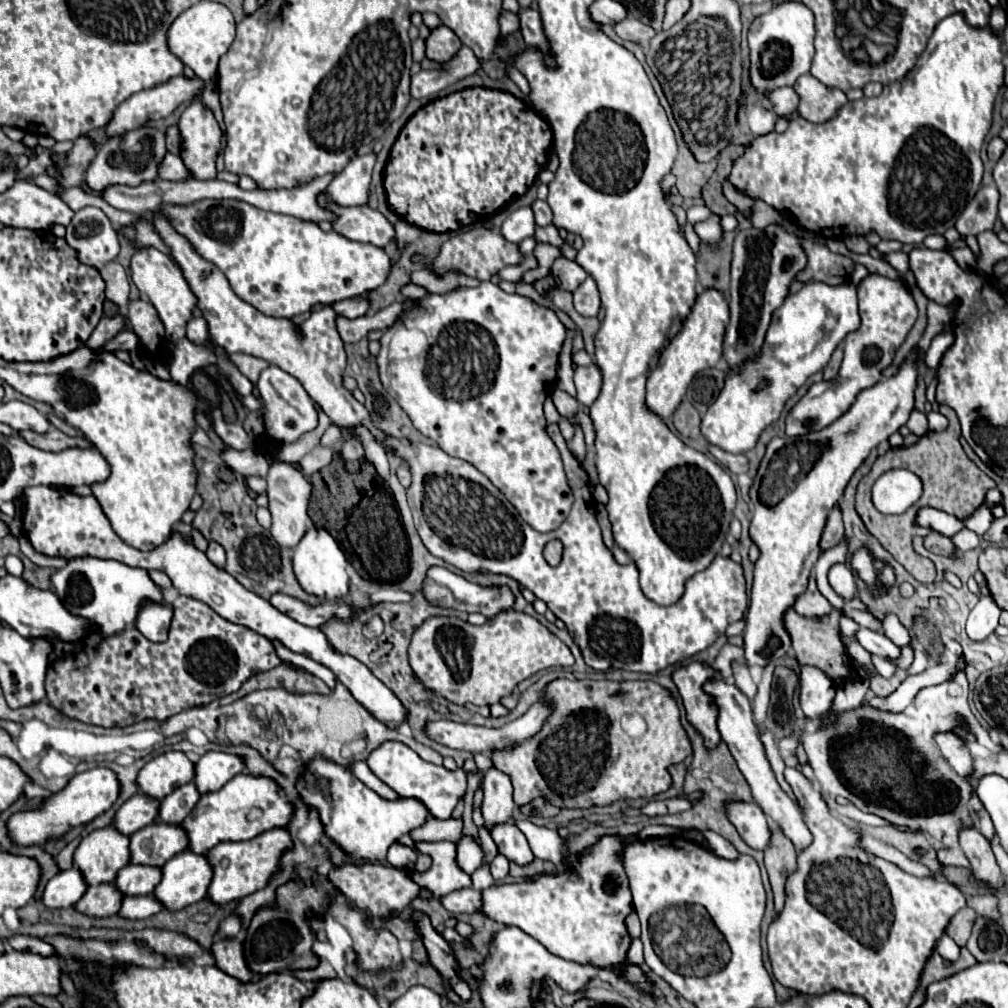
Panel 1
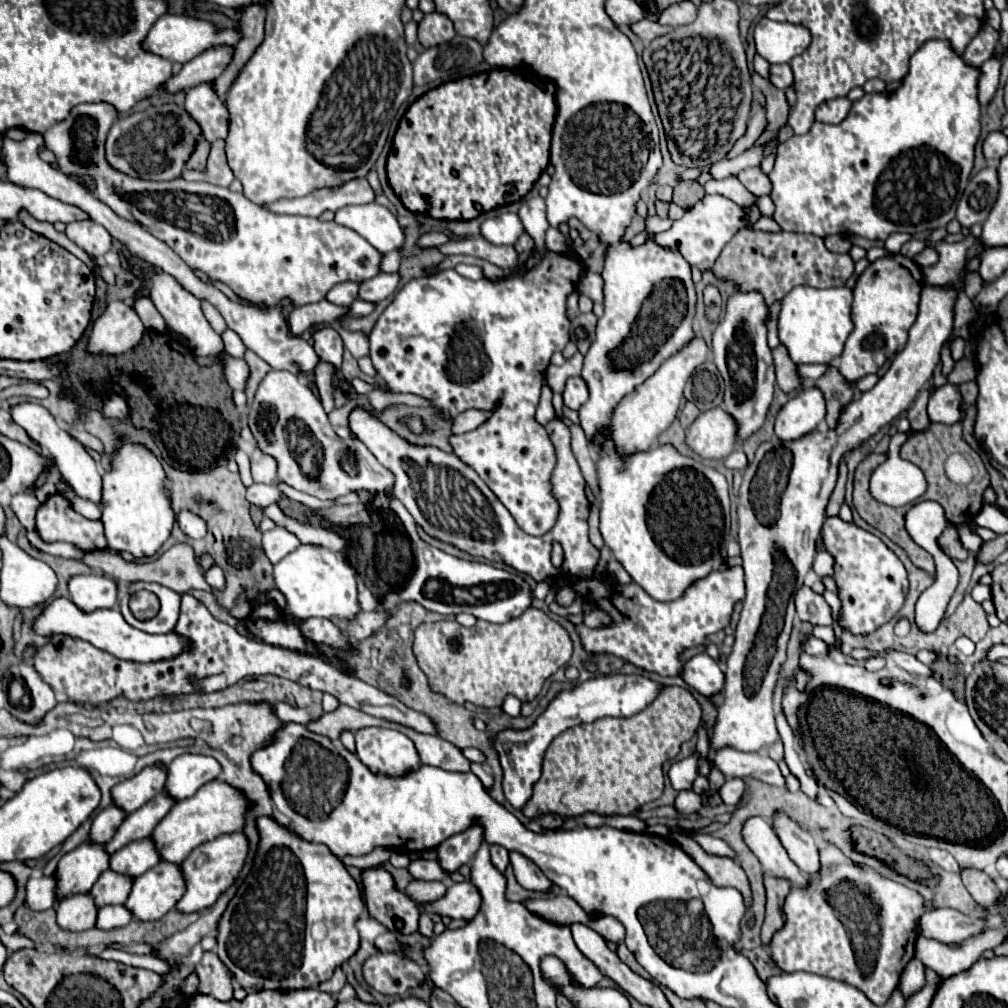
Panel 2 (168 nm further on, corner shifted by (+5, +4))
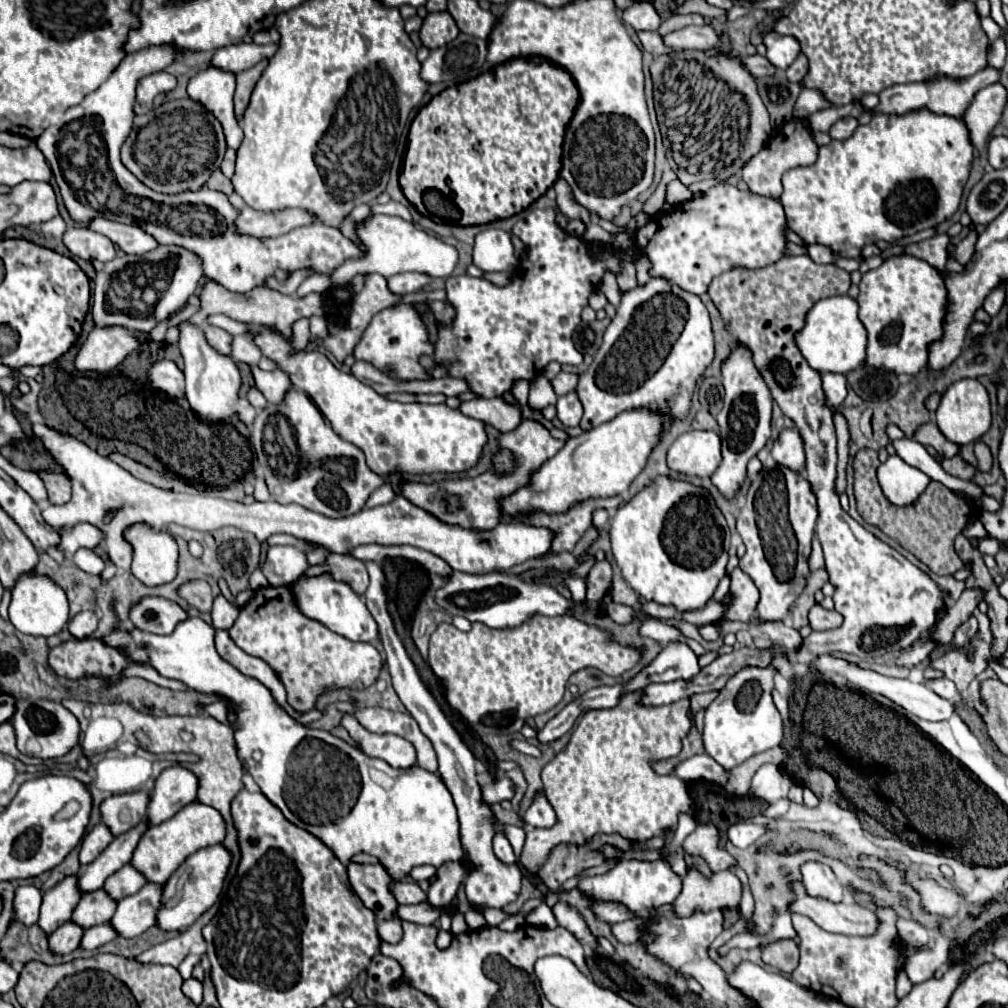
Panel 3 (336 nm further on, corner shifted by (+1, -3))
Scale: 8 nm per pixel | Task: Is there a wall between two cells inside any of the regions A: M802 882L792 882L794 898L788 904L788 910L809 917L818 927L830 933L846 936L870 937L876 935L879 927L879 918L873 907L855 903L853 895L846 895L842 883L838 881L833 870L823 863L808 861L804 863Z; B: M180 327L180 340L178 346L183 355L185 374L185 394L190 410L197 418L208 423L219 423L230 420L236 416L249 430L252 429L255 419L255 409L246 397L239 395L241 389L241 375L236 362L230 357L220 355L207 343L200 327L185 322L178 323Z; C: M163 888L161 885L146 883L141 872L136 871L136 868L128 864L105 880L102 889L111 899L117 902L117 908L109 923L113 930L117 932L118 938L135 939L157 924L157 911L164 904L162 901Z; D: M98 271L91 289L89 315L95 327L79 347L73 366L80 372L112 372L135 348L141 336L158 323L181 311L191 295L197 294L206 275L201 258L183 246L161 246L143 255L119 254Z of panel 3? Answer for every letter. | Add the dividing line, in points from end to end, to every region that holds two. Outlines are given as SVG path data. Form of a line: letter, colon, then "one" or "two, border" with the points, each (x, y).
A: two, border (802, 881), (804, 890), (809, 895), (824, 898), (830, 902), (840, 902), (845, 894)
B: one
C: two, border (146, 884), (131, 894), (117, 902)
D: two, border (95, 326), (123, 326), (131, 333), (137, 335)

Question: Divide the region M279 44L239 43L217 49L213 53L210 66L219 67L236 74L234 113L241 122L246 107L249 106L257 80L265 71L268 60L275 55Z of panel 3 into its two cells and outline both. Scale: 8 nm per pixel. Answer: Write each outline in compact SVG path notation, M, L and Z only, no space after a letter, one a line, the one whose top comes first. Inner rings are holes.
M255 42L229 45L214 51L209 65L233 74L241 73L264 59L271 59L278 47L279 44L275 43L259 45Z
M264 59L257 63L257 65L254 65L254 67L250 67L250 69L245 69L245 71L236 74L234 113L238 122L241 122L246 107L249 106L250 96L253 94L255 84L261 78L261 74L265 71L267 64L268 60Z

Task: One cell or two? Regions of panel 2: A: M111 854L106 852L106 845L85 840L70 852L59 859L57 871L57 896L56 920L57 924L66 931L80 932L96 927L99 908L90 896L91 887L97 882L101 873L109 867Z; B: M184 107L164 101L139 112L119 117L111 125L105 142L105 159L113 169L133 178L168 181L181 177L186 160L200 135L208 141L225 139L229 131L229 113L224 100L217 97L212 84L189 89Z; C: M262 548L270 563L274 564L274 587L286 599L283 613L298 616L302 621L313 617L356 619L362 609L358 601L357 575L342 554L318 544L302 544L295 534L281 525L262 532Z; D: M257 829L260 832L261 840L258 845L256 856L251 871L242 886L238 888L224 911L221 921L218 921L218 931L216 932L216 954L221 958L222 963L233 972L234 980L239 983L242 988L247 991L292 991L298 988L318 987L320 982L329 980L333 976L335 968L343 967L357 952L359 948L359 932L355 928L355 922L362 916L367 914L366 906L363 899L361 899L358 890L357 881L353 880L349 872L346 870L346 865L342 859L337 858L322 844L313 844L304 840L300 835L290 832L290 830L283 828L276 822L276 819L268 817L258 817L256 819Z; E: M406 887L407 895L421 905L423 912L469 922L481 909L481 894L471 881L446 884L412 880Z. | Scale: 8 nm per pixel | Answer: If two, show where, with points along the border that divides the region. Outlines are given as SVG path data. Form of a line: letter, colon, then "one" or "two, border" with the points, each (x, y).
A: two, border (89, 892), (85, 891), (66, 895), (58, 900)
B: two, border (184, 106), (184, 110), (199, 126), (201, 134)
C: two, border (301, 543), (287, 554), (274, 564)
D: one
E: two, border (447, 884), (443, 895), (421, 906)

